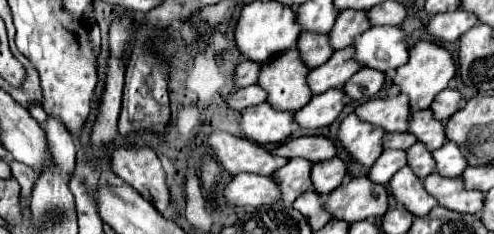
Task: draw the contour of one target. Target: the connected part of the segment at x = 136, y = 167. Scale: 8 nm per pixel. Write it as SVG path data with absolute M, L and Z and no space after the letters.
M117 148L111 158L113 172L129 182L145 200L165 212L169 206L167 174L151 148Z

